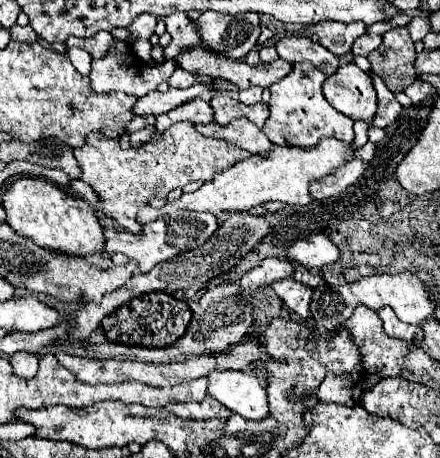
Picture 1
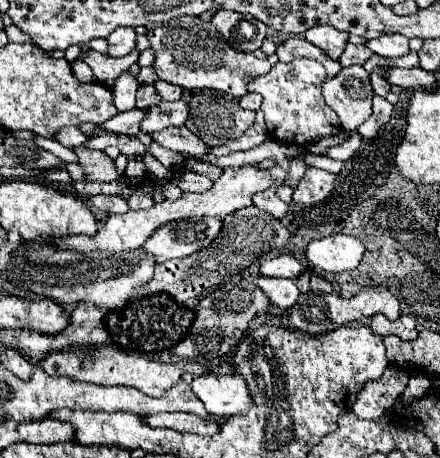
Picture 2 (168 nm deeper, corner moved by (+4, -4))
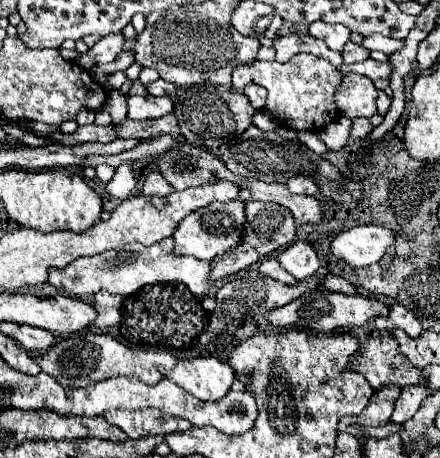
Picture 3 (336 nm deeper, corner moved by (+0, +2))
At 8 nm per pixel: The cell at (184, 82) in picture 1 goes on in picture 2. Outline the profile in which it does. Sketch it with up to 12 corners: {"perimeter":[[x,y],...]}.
{"perimeter":[[165,81],[155,83],[155,91],[165,101],[181,99],[181,87]]}

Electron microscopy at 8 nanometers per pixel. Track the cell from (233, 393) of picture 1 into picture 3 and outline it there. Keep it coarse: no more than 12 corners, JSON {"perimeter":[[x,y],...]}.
{"perimeter":[[183,359],[165,377],[201,401],[219,401],[235,369]]}

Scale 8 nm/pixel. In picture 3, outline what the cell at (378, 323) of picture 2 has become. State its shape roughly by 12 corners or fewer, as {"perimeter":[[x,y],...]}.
{"perimeter":[[391,305],[387,321],[375,319],[379,331],[403,329],[409,337],[423,331],[411,309]]}

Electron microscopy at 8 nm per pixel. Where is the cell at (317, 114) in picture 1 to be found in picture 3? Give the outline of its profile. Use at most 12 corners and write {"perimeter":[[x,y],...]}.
{"perimeter":[[329,61],[239,65],[233,87],[263,85],[265,109],[293,131],[337,119]]}

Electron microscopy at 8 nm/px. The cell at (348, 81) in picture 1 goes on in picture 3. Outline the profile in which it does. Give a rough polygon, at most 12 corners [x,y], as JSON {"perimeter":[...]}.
{"perimeter":[[345,73],[335,91],[343,117],[373,117],[377,89],[367,75]]}

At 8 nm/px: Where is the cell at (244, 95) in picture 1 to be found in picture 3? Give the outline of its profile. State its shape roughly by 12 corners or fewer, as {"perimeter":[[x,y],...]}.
{"perimeter":[[249,85],[243,93],[255,109],[265,107],[267,91],[259,85]]}

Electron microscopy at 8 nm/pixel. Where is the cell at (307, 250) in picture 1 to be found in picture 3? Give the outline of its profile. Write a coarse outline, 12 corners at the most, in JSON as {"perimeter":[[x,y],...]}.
{"perimeter":[[357,225],[331,241],[353,269],[377,263],[393,243],[379,225]]}

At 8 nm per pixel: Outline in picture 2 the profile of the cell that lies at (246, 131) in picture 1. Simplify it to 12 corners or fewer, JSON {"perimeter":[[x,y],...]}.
{"perimeter":[[187,127],[151,133],[161,147],[207,155],[211,149]]}

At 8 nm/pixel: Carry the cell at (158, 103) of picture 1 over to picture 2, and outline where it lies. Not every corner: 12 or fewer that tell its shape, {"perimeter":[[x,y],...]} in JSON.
{"perimeter":[[131,109],[117,113],[97,131],[101,133],[115,133],[125,137],[137,137],[139,123],[145,117],[143,109]]}

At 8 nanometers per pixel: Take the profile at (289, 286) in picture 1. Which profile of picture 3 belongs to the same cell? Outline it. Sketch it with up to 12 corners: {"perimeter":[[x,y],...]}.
{"perimeter":[[273,257],[261,263],[261,273],[285,283],[295,285],[297,279],[279,265]]}

